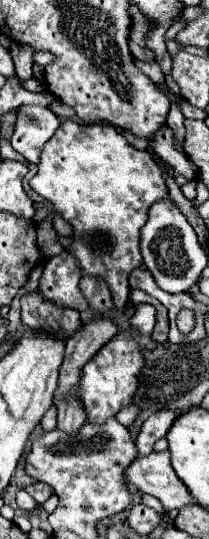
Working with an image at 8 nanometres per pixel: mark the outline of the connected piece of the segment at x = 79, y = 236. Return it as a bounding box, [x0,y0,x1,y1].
[30,120,166,306]

